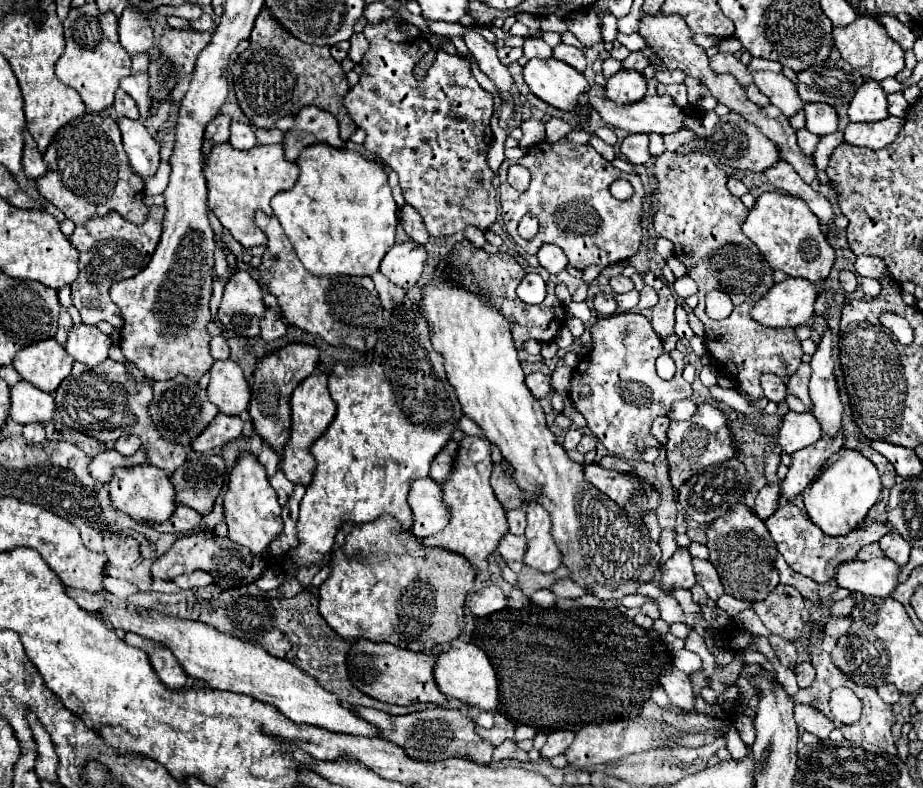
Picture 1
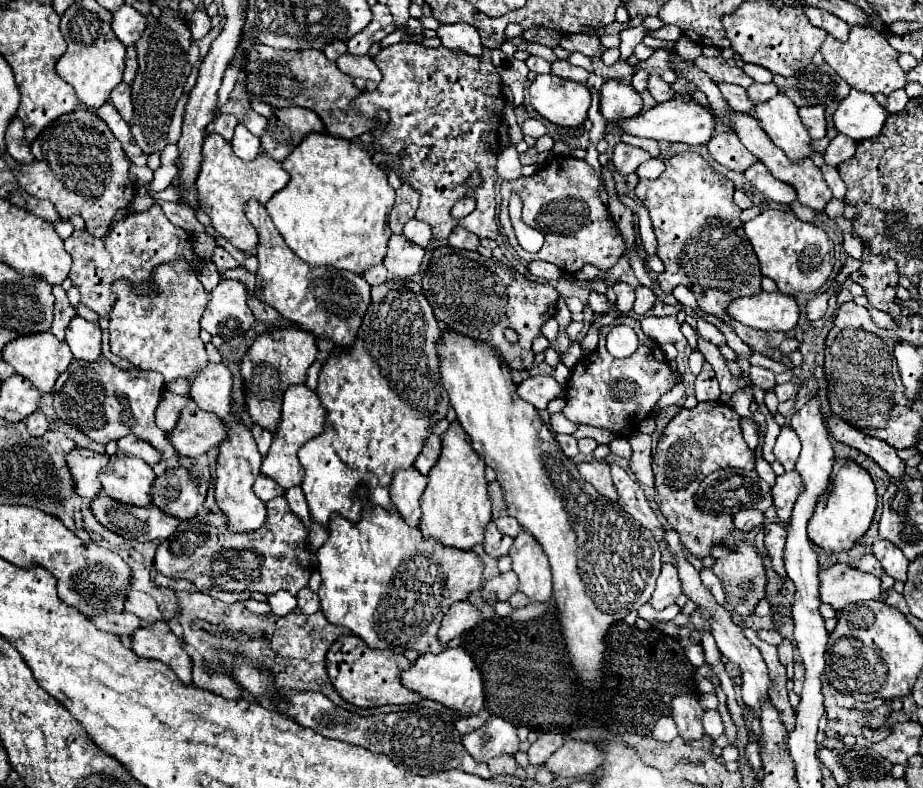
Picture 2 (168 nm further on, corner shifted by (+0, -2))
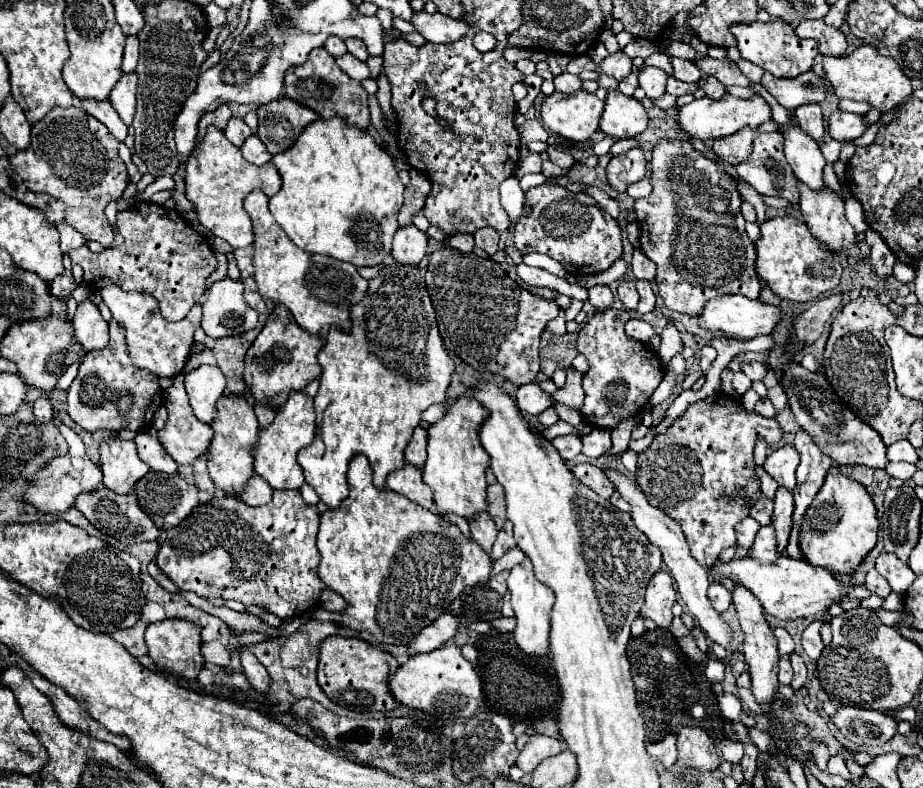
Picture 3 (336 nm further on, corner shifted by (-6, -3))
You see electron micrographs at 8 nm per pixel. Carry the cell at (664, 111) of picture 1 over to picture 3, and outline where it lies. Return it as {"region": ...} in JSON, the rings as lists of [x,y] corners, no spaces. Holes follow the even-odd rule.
{"region":[[[701,97],[695,99],[683,107],[679,107],[677,113],[677,123],[679,123],[679,131],[695,137],[699,141],[707,141],[707,139],[723,139],[729,137],[733,133],[737,133],[739,129],[743,129],[745,125],[749,127],[759,127],[761,123],[771,119],[771,109],[765,103],[763,97],[753,97],[753,99],[739,99],[739,97],[725,97],[721,101],[709,99],[709,97]]]}

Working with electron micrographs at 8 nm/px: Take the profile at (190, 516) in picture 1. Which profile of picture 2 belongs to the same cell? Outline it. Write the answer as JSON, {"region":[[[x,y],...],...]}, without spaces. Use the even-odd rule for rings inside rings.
{"region":[[[97,496],[91,502],[91,512],[107,530],[137,542],[167,540],[179,526],[177,518],[163,514],[157,506],[127,506],[107,496]]]}

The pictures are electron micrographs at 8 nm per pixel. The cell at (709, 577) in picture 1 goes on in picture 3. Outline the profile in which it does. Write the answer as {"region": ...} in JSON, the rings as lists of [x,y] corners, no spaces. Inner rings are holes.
{"region":[[[711,583],[711,587],[709,587],[707,593],[709,593],[709,599],[711,599],[713,607],[715,607],[719,613],[723,613],[725,609],[731,607],[731,593],[725,589],[725,585]]]}

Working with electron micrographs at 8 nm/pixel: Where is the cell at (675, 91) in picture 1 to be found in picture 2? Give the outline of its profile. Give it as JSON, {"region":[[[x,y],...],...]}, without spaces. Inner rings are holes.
{"region":[[[649,74],[649,78],[647,78],[647,90],[649,90],[649,94],[657,100],[657,102],[667,102],[667,100],[671,100],[673,98],[673,90],[671,90],[671,86],[667,84],[667,82],[663,82],[663,78],[659,78],[659,76],[655,76],[655,74]]]}

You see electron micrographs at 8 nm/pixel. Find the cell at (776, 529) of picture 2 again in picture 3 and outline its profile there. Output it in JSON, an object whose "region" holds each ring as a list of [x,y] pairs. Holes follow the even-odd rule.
{"region":[[[773,525],[759,529],[755,543],[751,547],[751,557],[761,563],[775,563],[781,557],[781,553],[777,551],[777,537],[773,531]]]}

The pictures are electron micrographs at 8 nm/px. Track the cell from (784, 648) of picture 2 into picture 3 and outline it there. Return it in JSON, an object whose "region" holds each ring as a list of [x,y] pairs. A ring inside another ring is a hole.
{"region":[[[789,655],[781,657],[781,669],[779,669],[779,681],[783,685],[789,685],[793,679],[793,667],[789,667]]]}

